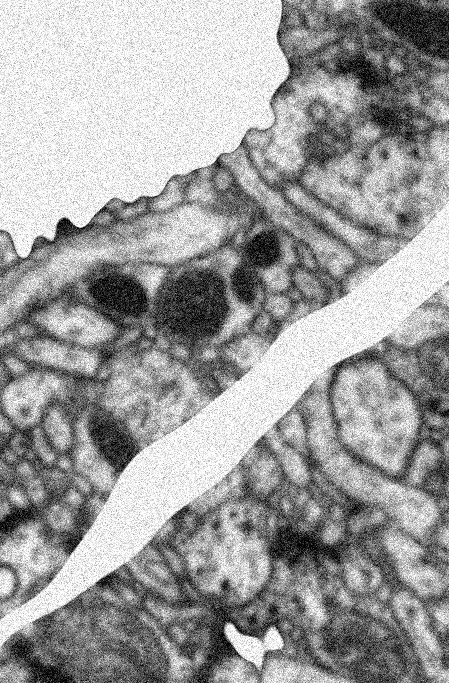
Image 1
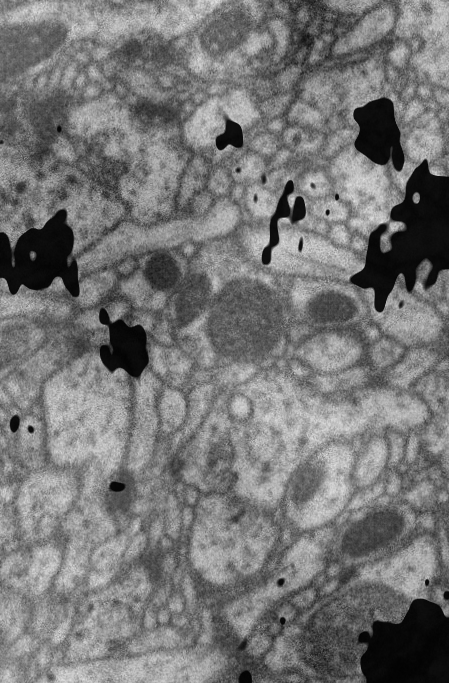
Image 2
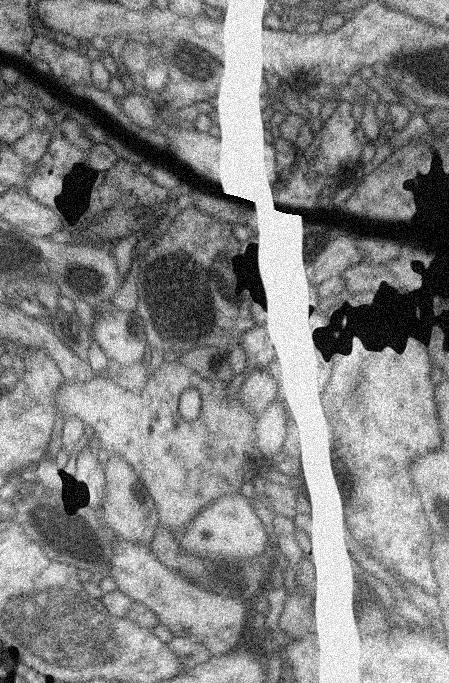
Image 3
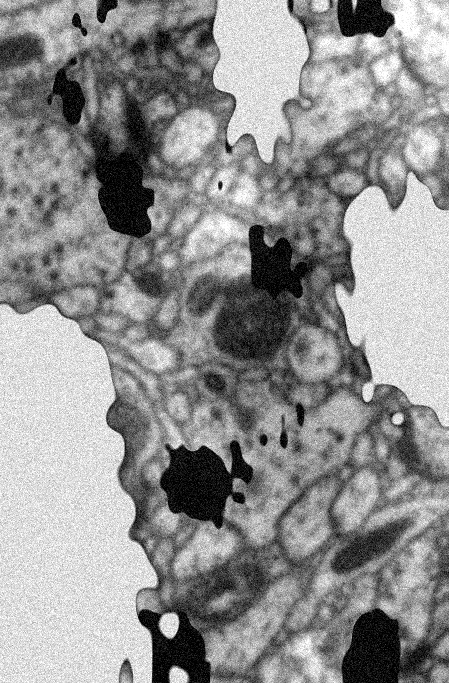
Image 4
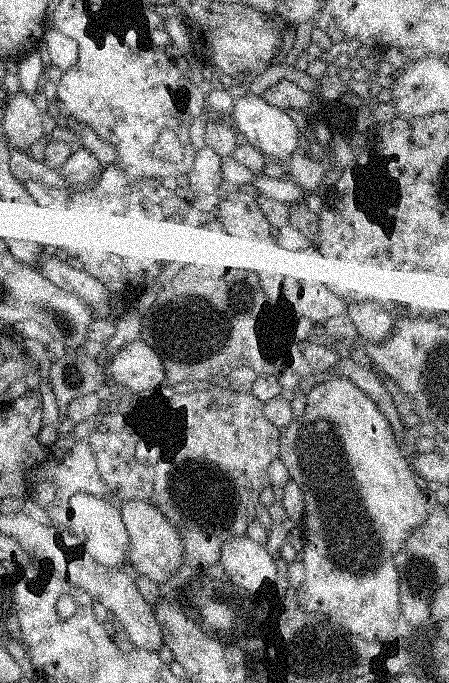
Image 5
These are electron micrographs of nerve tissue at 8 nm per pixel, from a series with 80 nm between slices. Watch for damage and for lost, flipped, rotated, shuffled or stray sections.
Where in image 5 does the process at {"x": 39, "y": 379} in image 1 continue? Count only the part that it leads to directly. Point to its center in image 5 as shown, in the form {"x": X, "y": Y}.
{"x": 216, "y": 447}

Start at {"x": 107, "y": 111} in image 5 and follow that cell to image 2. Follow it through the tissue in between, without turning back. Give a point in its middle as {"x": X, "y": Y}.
{"x": 358, "y": 96}

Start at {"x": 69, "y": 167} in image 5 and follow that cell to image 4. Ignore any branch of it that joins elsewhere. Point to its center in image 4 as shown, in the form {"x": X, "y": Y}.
{"x": 349, "y": 183}

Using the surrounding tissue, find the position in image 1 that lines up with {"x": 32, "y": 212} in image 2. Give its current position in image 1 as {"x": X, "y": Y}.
{"x": 399, "y": 192}

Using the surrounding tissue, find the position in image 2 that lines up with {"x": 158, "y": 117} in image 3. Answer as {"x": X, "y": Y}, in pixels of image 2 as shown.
{"x": 246, "y": 92}

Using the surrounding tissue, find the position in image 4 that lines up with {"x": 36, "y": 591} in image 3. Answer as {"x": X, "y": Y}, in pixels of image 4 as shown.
{"x": 384, "y": 602}

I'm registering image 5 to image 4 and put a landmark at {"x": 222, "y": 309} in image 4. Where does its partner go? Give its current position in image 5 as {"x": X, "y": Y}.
{"x": 225, "y": 317}

